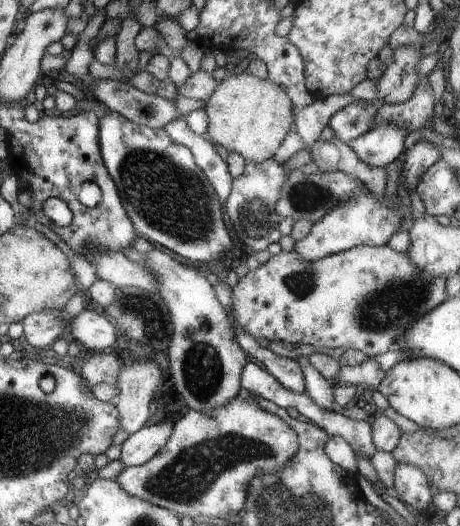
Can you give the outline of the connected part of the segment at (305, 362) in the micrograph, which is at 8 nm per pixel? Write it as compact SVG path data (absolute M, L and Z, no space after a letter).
M301 357L297 361L304 378L304 392L319 405L319 408L333 411L333 405L336 403L333 394L335 384L325 379L309 362L308 357Z

